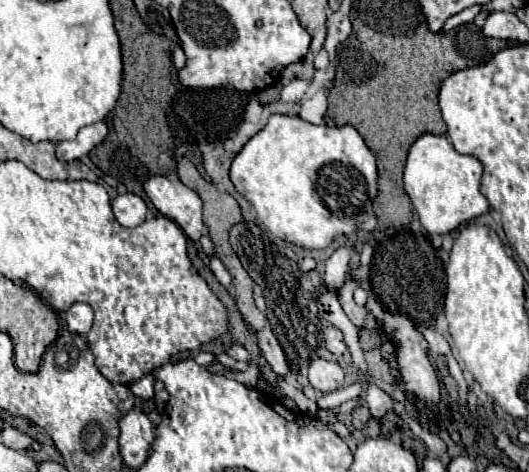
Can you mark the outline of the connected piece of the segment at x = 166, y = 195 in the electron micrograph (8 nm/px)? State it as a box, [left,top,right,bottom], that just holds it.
[144,173,204,247]

